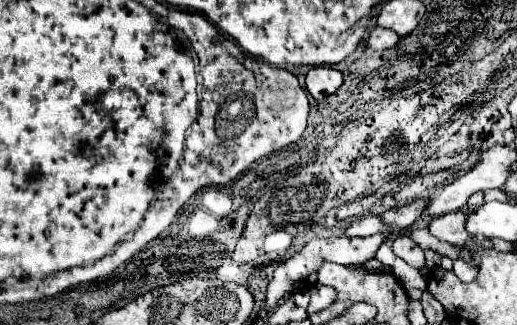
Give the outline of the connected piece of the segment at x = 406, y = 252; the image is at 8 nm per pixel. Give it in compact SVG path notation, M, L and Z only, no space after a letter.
M399 235L393 241L393 251L411 267L421 269L425 265L425 257L423 257L423 249L407 235Z

